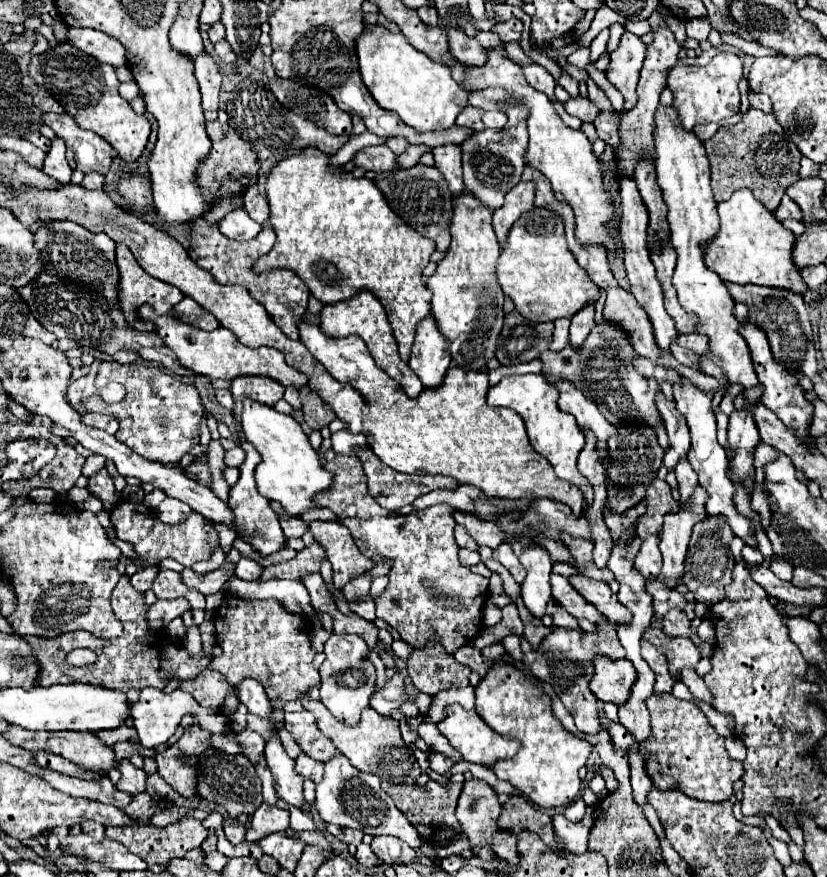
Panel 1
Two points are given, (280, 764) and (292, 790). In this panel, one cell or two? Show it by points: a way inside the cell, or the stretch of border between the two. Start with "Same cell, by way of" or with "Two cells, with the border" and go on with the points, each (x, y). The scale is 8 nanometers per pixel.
Same cell, by way of (285, 777)

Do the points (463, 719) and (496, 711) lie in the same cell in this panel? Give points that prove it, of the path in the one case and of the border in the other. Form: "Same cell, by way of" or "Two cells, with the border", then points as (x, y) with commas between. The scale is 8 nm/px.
Two cells, with the border (475, 709), (480, 718), (494, 732), (506, 738), (520, 741), (520, 750), (511, 758), (500, 760), (497, 764), (494, 764), (492, 769)

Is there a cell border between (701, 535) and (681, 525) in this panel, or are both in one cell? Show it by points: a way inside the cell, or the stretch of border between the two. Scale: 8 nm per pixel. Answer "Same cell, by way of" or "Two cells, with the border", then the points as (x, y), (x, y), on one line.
Two cells, with the border (683, 583), (683, 575), (685, 572), (684, 562), (687, 556), (692, 530), (698, 522), (703, 522), (708, 516)

